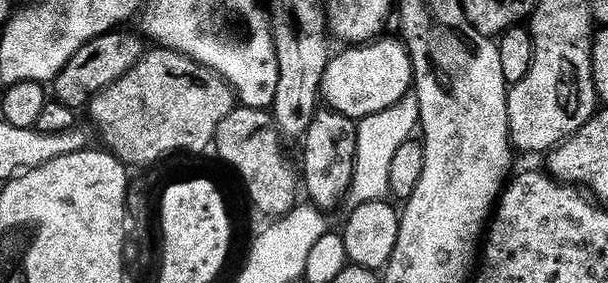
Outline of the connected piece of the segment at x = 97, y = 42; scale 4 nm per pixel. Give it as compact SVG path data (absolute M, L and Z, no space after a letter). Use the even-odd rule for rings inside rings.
M125 29L104 31L102 35L88 39L83 46L75 49L75 53L71 53L71 57L63 65L63 69L59 69L57 76L51 80L51 95L56 102L74 109L84 108L94 93L100 91L102 87L125 73L131 65L137 63L143 54L142 36L136 30L134 30L135 32L121 30Z

